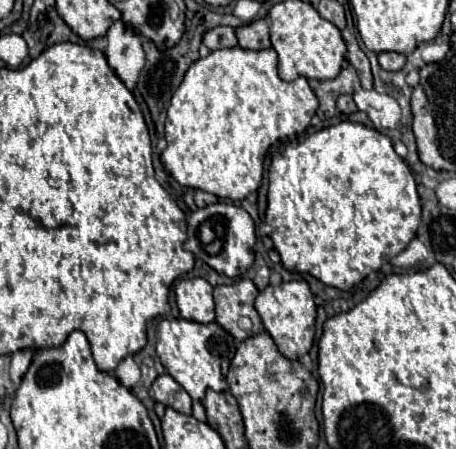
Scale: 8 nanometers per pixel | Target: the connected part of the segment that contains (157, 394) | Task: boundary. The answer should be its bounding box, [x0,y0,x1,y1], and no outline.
[149,374,191,414]

